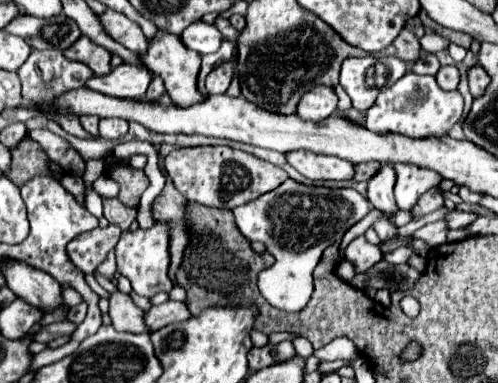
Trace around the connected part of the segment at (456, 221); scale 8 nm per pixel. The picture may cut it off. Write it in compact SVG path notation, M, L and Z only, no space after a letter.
M452 210L448 216L446 216L446 222L450 228L464 228L468 224L472 224L478 216L474 212L460 212L460 210Z

